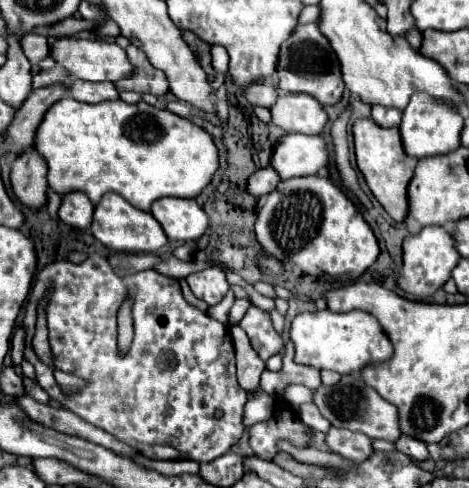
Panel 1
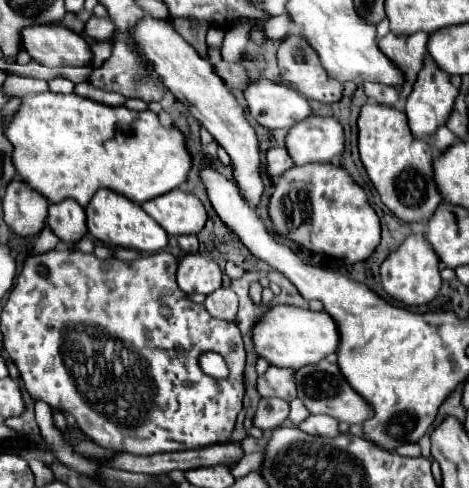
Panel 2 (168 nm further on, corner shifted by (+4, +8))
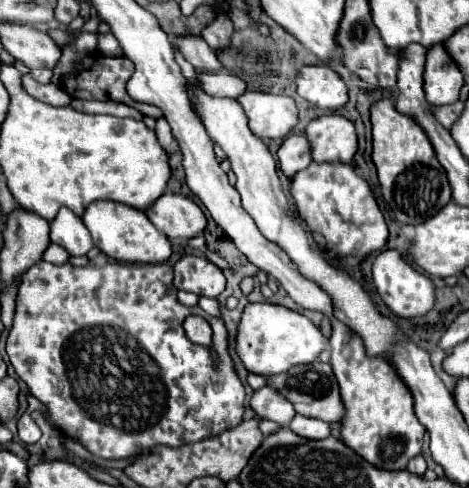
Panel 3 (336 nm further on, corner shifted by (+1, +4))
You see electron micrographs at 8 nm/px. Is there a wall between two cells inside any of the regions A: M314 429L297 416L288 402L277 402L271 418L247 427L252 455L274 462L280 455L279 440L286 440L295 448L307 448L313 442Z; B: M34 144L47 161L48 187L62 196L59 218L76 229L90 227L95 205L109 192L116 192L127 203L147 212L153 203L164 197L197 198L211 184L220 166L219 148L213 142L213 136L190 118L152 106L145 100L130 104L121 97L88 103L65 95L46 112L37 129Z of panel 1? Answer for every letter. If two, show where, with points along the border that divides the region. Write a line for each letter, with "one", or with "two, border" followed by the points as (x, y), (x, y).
A: one
B: two, border (61, 195), (68, 191), (80, 190), (94, 205)

